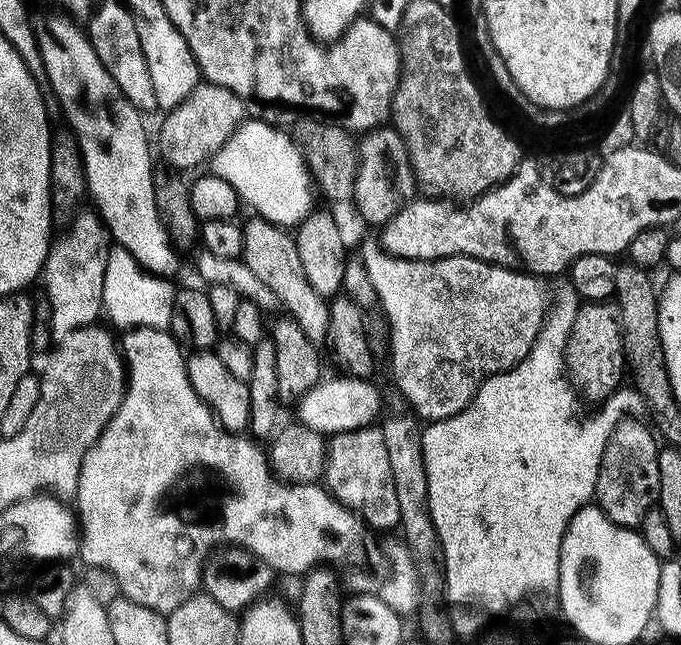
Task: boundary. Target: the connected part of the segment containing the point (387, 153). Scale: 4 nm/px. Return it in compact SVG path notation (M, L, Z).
M395 127L371 128L358 140L358 166L351 203L356 204L356 212L368 224L383 226L407 206L417 195L416 175L412 173L406 142L396 133Z

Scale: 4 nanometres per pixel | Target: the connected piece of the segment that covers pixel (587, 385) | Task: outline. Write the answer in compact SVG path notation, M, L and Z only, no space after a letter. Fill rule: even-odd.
M611 299L584 302L576 309L576 317L566 342L564 367L569 380L592 400L604 400L626 376L624 331L620 325L620 309Z

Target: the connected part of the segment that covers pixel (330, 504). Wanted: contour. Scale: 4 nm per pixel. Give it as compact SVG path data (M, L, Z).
M130 328L127 329L119 337L118 343L120 345L121 353L126 361L126 387L124 390L124 397L118 406L118 410L108 419L108 425L102 430L102 434L96 439L90 451L84 455L80 463L80 473L78 474L78 486L76 487L76 495L74 497L74 508L78 513L78 556L79 559L84 559L86 563L92 568L105 568L110 575L116 579L116 584L119 591L126 598L130 598L134 602L142 602L142 606L150 606L150 610L155 612L169 613L175 610L178 606L182 606L182 602L186 602L186 598L190 598L201 587L202 577L204 575L204 561L208 559L210 553L217 546L231 546L233 548L244 548L248 552L254 553L257 560L263 561L265 565L271 568L275 573L290 574L292 576L304 576L306 573L311 572L313 568L320 565L337 566L336 564L352 564L348 566L356 566L366 554L366 544L368 542L368 535L370 530L361 518L355 512L349 510L344 504L338 503L333 496L329 495L326 488L319 483L310 484L293 484L287 483L280 478L276 477L269 465L269 457L265 451L259 452L254 445L248 444L249 437L244 434L237 434L234 432L227 432L225 428L220 425L219 420L216 419L215 414L204 405L202 398L198 398L198 394L194 394L194 386L190 386L190 378L188 377L188 361L186 359L185 349L179 344L172 336L171 331L154 329L154 328Z

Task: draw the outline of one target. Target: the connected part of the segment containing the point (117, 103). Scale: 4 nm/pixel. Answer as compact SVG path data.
M55 11L35 17L36 45L40 48L40 57L46 66L48 88L56 95L56 100L68 119L67 127L76 135L88 183L87 195L96 203L95 211L108 229L109 237L117 245L128 250L146 272L172 278L176 272L178 253L169 243L167 230L159 218L158 206L155 205L154 167L152 168L154 152L151 147L148 149L145 117L124 97L122 90L118 90L118 82L110 78L106 66L102 66L98 54L94 54L94 46L88 40L87 31L81 25L79 28L76 25L79 23L71 15Z

